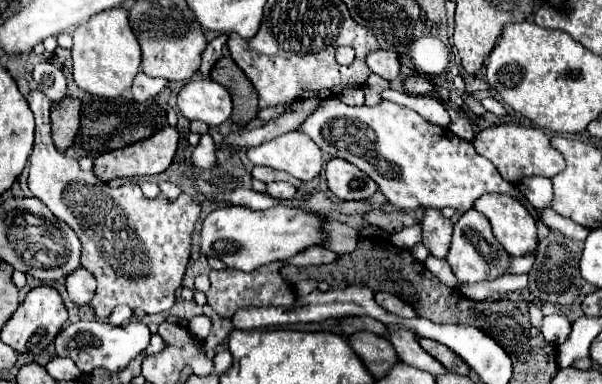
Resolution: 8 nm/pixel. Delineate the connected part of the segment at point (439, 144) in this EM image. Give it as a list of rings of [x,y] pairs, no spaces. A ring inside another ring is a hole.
[[[338,98],[322,100],[298,130],[308,134],[324,154],[352,162],[366,172],[388,202],[400,210],[450,206],[462,214],[486,192],[508,194],[514,198],[522,196],[514,184],[500,176],[490,160],[474,150],[472,142],[454,136],[448,128],[428,124],[414,110],[388,100],[382,100],[374,108],[352,108]]]

